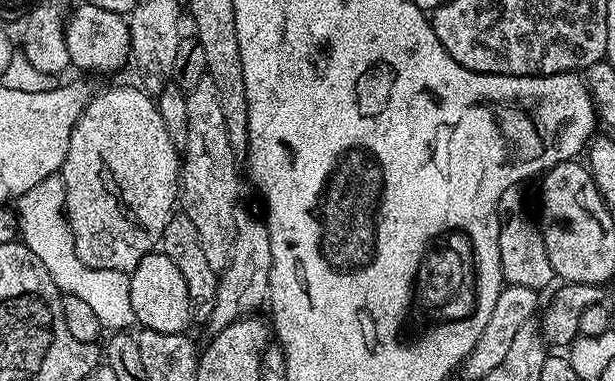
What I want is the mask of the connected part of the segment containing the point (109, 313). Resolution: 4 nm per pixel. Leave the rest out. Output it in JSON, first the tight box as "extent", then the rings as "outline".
{"extent":[16,176,135,331],"outline":[[[62,176],[42,179],[40,183],[36,183],[36,187],[24,191],[24,195],[16,198],[16,214],[22,244],[29,247],[32,255],[36,255],[36,259],[40,259],[44,267],[48,267],[48,275],[52,275],[59,291],[76,295],[76,299],[84,299],[84,303],[92,307],[96,319],[100,319],[107,330],[126,331],[135,324],[130,274],[93,269],[76,255],[70,224],[66,221],[66,188]]]}

